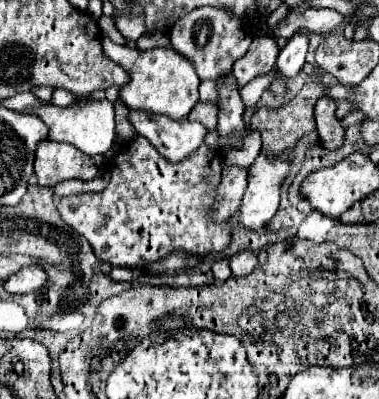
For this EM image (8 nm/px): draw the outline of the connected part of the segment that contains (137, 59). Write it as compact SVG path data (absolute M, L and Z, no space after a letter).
M108 36L102 38L102 46L106 50L106 56L122 64L130 74L130 82L120 88L120 100L128 108L144 108L148 112L166 114L172 120L182 120L198 102L200 78L194 72L194 64L190 64L190 60L186 60L182 54L174 52L174 48L138 50L114 44Z

